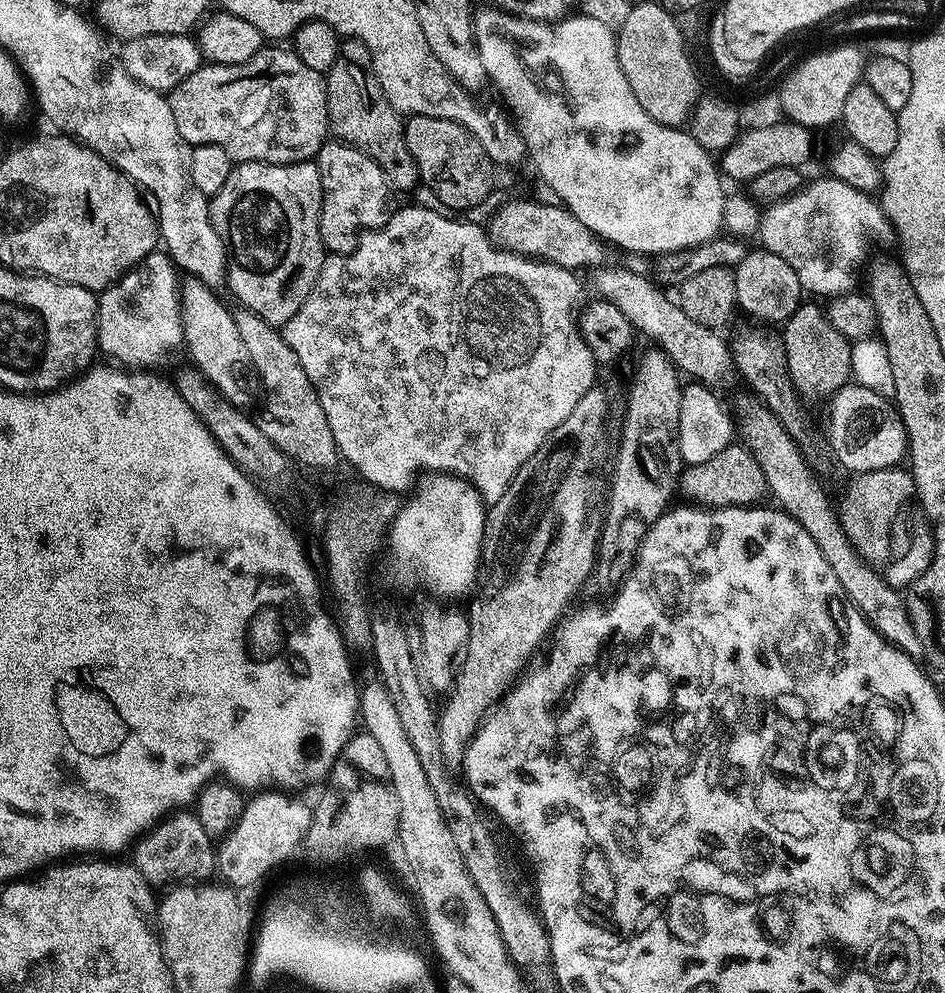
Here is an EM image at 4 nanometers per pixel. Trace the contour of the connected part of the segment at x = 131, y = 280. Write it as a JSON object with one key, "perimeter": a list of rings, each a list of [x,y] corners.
{"perimeter":[[[157,250],[125,272],[99,295],[96,313],[96,338],[101,353],[117,356],[128,366],[148,366],[171,348],[180,348],[184,331],[180,325],[178,269],[167,251]]]}

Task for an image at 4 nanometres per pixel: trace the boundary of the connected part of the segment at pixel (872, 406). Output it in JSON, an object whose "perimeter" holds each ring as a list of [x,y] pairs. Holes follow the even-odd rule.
{"perimeter":[[[849,382],[844,385],[843,388],[839,388],[838,391],[832,393],[830,397],[830,403],[832,403],[832,409],[828,412],[828,440],[832,443],[832,452],[836,455],[836,460],[838,463],[844,467],[844,470],[848,472],[852,471],[878,471],[883,468],[894,468],[901,463],[900,459],[905,459],[906,453],[908,451],[908,437],[904,434],[904,423],[900,417],[899,412],[893,410],[894,404],[889,397],[882,395],[877,389],[867,388],[863,382]],[[872,412],[884,412],[880,417],[877,418],[876,424],[872,424]]]}

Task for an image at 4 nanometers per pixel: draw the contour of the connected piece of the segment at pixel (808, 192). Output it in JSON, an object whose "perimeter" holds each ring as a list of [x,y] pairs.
{"perimeter":[[[825,176],[799,192],[767,205],[759,220],[757,239],[768,252],[785,258],[794,267],[801,289],[826,296],[848,292],[854,270],[870,236],[888,234],[890,226],[882,207],[869,194],[833,176]]]}

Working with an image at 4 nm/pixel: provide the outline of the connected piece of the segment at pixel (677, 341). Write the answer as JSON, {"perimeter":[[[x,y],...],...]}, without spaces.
{"perimeter":[[[596,266],[591,269],[592,288],[597,297],[614,302],[618,310],[632,324],[637,333],[658,341],[659,347],[667,353],[673,364],[685,377],[696,382],[712,382],[730,368],[730,348],[724,345],[719,331],[699,325],[688,318],[675,299],[667,296],[663,287],[657,286],[647,275],[631,272],[628,268]]]}

